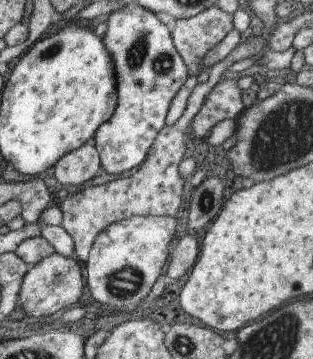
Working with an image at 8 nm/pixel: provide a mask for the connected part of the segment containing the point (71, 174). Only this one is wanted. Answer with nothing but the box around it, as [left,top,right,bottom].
[51,145,101,188]

